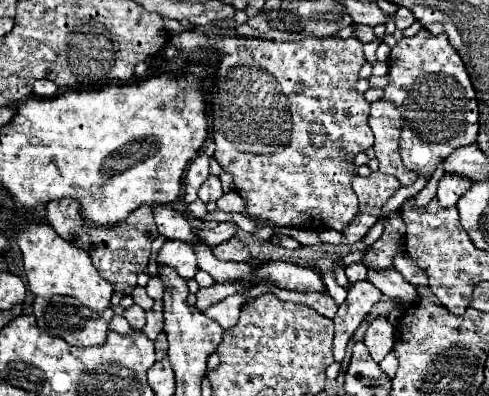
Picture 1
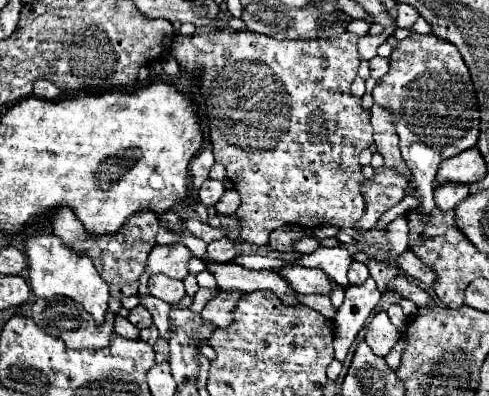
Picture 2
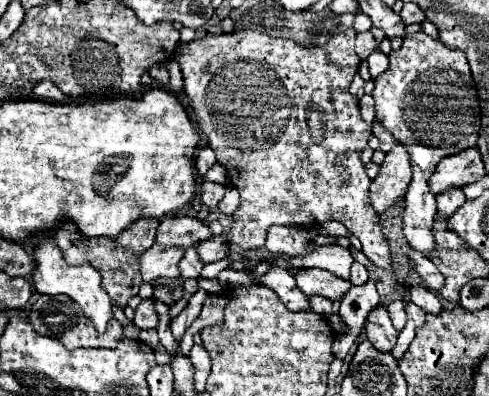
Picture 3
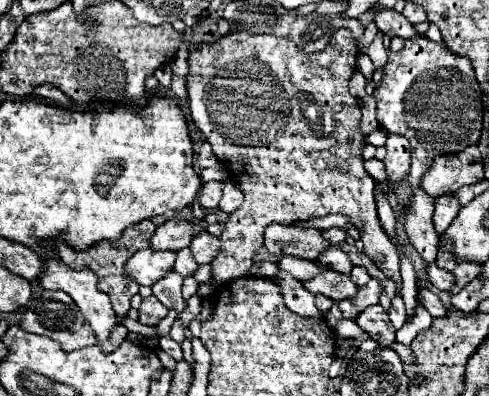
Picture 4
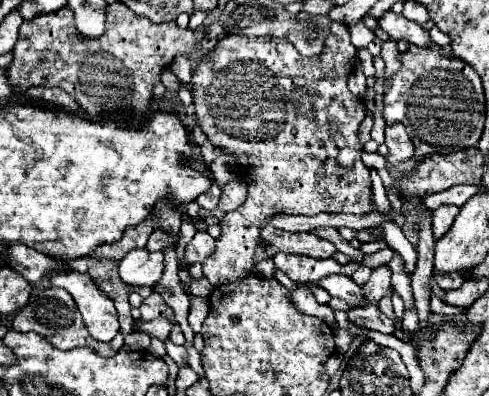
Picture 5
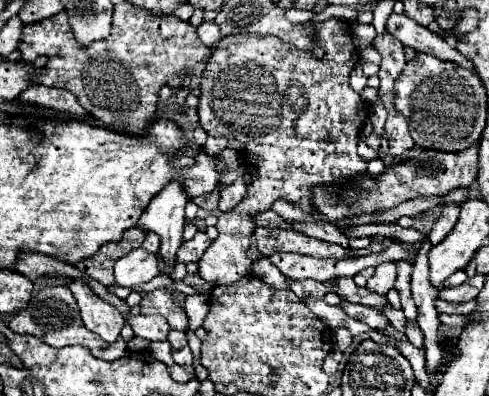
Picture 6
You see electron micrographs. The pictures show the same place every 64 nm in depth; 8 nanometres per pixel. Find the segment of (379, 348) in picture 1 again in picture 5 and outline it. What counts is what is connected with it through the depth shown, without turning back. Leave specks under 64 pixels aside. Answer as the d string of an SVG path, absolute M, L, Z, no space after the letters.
M358 306L358 308L350 308L346 314L350 322L360 328L368 328L368 330L384 332L384 334L392 334L396 330L394 322L388 316L384 316L378 310L378 306Z

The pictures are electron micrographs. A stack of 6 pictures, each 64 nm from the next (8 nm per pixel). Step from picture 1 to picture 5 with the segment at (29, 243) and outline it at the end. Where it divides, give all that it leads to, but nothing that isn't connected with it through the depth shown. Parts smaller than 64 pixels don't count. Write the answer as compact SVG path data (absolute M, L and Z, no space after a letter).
M56 272L50 278L50 282L72 294L88 332L96 340L110 342L118 334L120 322L116 316L116 308L112 300L98 290L98 286L92 282L88 274Z

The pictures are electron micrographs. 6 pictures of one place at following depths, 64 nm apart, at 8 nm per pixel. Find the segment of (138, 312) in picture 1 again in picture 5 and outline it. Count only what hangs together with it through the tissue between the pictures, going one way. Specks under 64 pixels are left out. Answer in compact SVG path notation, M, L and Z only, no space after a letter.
M152 292L140 306L142 312L142 320L154 320L158 316L168 318L172 324L176 324L176 316L172 314L172 308L168 308L168 304L164 304L162 296L158 292Z

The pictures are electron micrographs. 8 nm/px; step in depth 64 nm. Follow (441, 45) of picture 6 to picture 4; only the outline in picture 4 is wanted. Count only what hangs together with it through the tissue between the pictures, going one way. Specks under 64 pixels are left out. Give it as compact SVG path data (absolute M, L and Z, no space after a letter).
M378 10L376 18L374 18L376 26L380 28L380 32L388 34L390 38L400 36L404 40L416 40L420 34L416 32L414 24L408 22L402 14L394 12L394 10Z

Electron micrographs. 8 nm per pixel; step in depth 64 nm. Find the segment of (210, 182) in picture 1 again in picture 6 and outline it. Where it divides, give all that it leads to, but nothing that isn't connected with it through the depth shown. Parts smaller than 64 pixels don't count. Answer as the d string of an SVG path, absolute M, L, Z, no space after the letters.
M216 188L214 192L210 192L208 196L200 196L200 198L194 198L194 202L200 206L200 208L204 208L204 210L216 210L218 208L218 198L220 198L220 190Z

